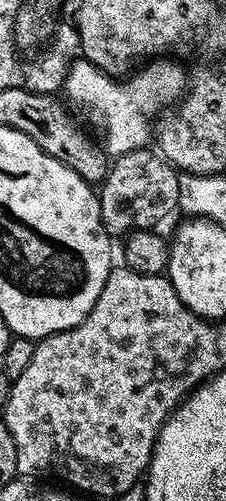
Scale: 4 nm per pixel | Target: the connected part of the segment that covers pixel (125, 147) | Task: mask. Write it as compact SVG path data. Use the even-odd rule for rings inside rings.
M159 56L153 61L146 61L144 63L145 70L134 69L124 80L111 74L105 74L98 66L84 60L74 61L73 65L69 67L63 85L64 101L82 119L89 118L88 125L99 135L106 154L110 156L126 154L132 150L144 150L150 145L155 119L162 111L172 107L182 97L187 86L187 74L181 71L179 63L172 62L171 59L172 57L169 56Z

